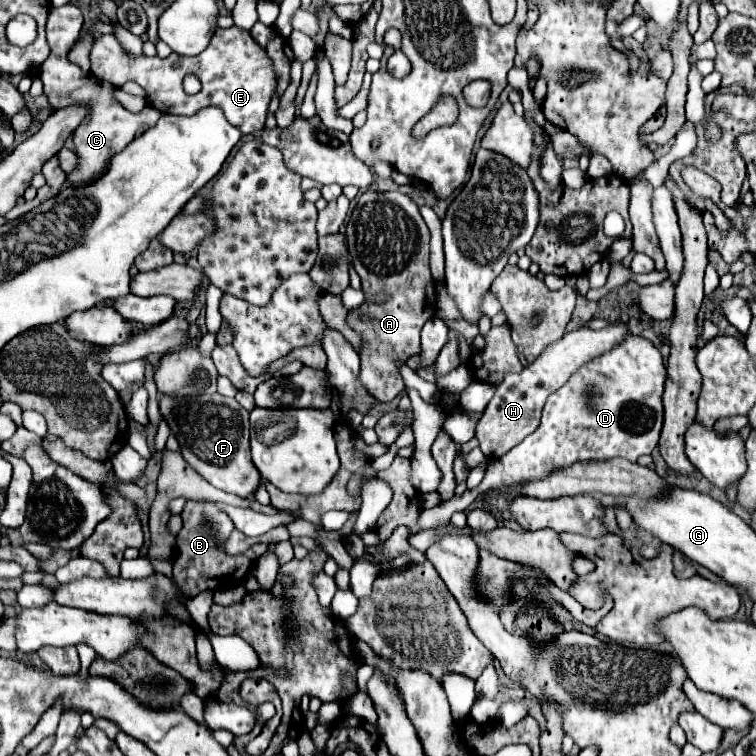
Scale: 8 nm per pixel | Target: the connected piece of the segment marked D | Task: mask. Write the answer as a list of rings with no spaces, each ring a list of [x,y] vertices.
[[[627,333],[625,339],[619,341],[611,351],[577,369],[571,379],[547,399],[539,429],[527,435],[517,447],[503,455],[503,459],[493,459],[491,471],[485,471],[485,477],[477,489],[465,491],[461,497],[447,501],[447,515],[465,511],[475,497],[491,487],[499,487],[499,483],[537,479],[575,461],[611,457],[637,461],[639,455],[651,453],[661,433],[661,395],[665,377],[667,371],[661,351],[649,339]]]

